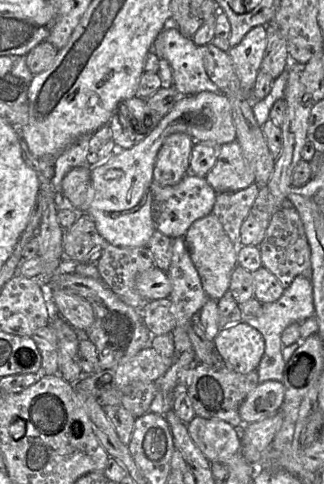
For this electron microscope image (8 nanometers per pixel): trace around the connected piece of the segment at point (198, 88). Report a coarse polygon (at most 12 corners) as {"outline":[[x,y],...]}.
{"outline":[[170,19],[160,49],[183,96],[220,92],[206,73],[208,46],[183,36]]}

